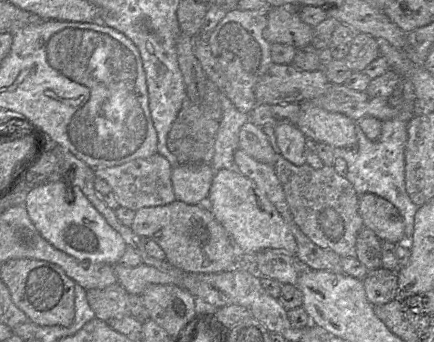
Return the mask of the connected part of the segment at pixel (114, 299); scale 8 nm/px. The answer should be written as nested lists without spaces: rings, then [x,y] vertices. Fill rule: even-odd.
[[[118,283],[103,289],[86,290],[86,296],[95,318],[99,320],[107,322],[128,315],[129,294]]]

